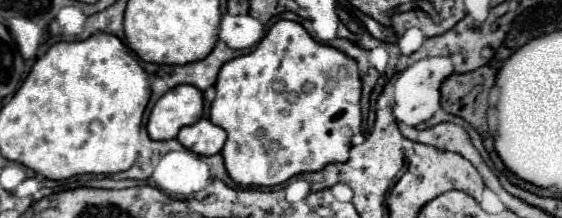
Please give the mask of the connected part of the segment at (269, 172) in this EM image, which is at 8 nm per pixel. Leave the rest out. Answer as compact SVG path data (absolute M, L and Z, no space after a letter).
M276 21L254 51L226 61L214 87L216 99L210 107L210 121L228 135L220 153L226 173L242 187L274 187L294 175L322 171L330 163L348 161L352 137L360 133L362 127L362 81L356 61L312 39L296 21Z

